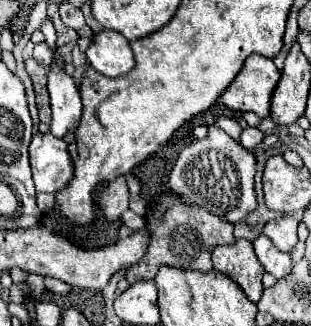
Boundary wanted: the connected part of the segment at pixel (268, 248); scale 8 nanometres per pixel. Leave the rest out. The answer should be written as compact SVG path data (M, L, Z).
M260 235L260 237L254 241L254 251L256 251L258 261L260 261L262 267L266 269L266 273L274 275L276 279L282 279L286 273L290 273L290 269L292 269L290 253L278 251L266 235Z

